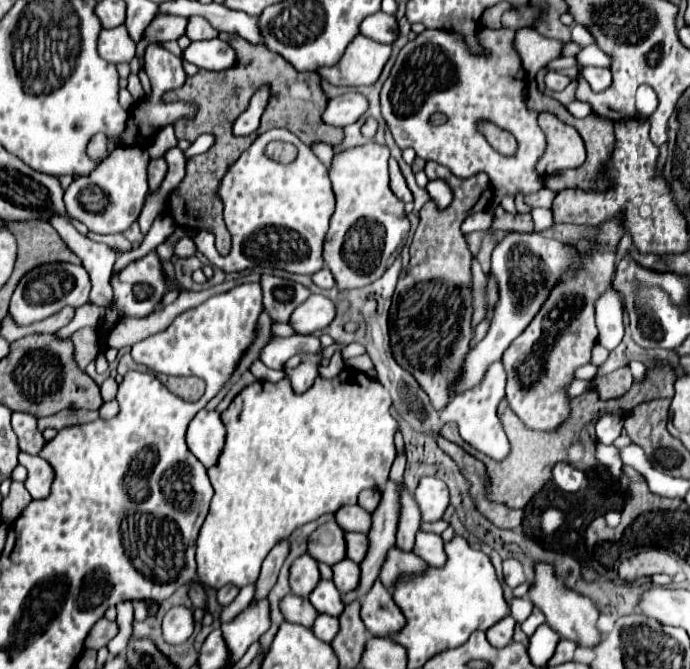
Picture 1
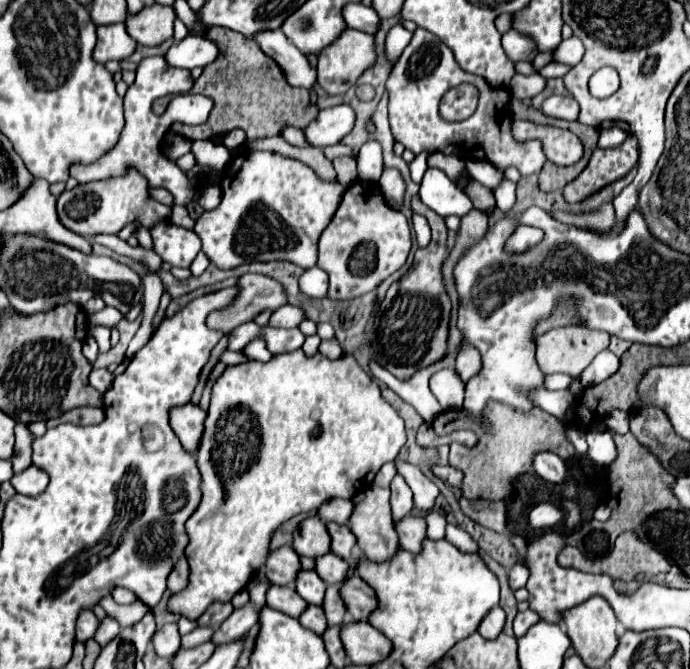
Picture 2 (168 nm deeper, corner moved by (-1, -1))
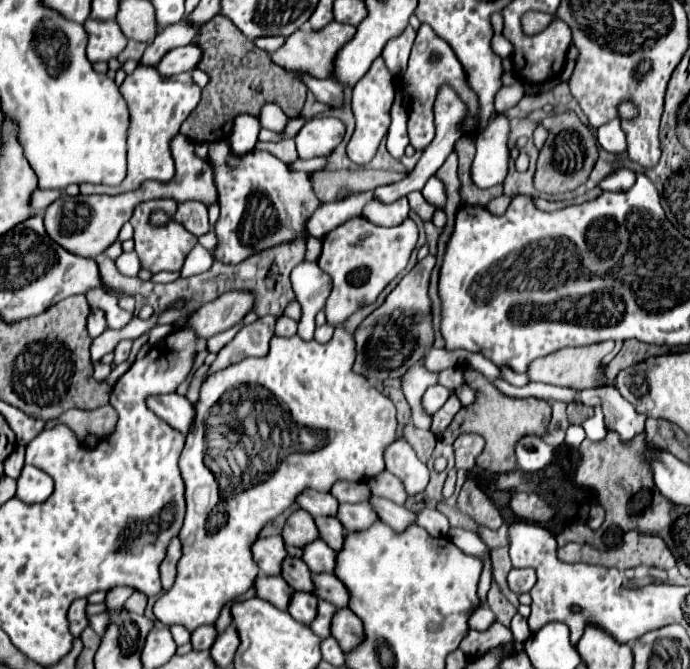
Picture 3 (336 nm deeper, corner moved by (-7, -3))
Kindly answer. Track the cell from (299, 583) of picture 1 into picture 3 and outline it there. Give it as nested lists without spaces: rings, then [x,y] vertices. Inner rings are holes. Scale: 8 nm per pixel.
[[[280,535],[274,537],[258,537],[252,545],[254,563],[260,567],[262,575],[280,575],[282,557],[286,557],[286,547]]]

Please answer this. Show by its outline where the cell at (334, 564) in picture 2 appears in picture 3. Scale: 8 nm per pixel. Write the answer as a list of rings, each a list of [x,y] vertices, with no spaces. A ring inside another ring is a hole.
[[[316,539],[312,543],[308,543],[304,549],[302,561],[308,565],[308,569],[316,575],[316,573],[332,573],[334,571],[334,557],[336,551],[332,551],[324,541]]]

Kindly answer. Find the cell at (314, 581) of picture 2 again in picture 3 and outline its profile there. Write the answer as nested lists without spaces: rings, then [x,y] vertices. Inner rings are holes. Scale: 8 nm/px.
[[[286,557],[282,561],[282,577],[294,591],[308,591],[308,593],[314,591],[312,573],[310,569],[306,569],[306,563],[302,559]]]

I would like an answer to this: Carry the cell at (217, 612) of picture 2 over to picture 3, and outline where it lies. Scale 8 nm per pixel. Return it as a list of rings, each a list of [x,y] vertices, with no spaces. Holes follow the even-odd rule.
[[[202,625],[202,627],[198,627],[198,629],[192,633],[190,643],[192,643],[192,649],[194,649],[194,651],[206,651],[206,649],[212,647],[214,639],[216,639],[216,629],[214,629],[214,625]]]

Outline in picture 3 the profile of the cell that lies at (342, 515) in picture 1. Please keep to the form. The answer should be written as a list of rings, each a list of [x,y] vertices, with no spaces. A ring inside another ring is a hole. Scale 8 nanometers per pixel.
[[[304,489],[296,497],[296,505],[304,511],[308,511],[312,517],[318,515],[336,515],[338,511],[338,501],[330,493],[318,493],[312,489]]]

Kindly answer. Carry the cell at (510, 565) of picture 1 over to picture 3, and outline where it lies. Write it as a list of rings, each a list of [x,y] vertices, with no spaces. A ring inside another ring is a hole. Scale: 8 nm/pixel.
[[[510,569],[508,573],[508,587],[516,595],[528,593],[536,583],[536,573],[534,569]]]

